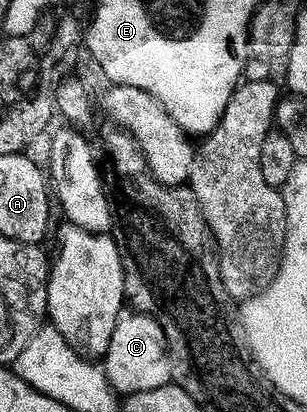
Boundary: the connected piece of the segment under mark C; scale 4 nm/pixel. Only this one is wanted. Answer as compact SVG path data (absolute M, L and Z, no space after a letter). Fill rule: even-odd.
M122 313L115 324L115 332L111 332L111 344L104 352L103 369L110 387L121 396L166 385L171 378L169 351L165 349L165 334L159 323L145 314Z

